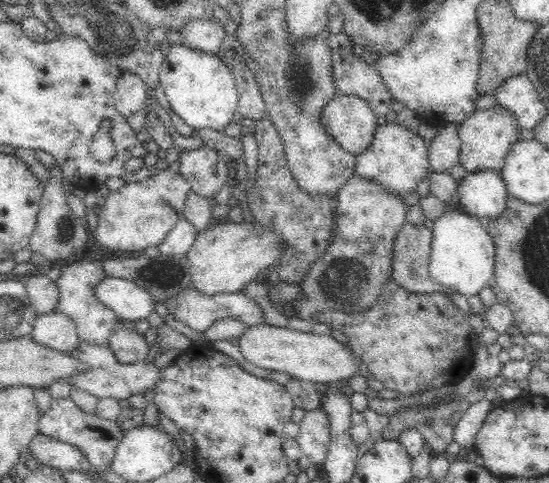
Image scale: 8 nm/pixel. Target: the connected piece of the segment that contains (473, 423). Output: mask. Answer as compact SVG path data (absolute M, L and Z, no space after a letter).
M484 398L466 407L464 414L454 426L453 441L461 448L474 449L476 434L482 428L486 416L493 407L492 403Z

